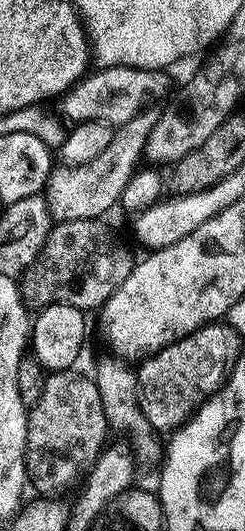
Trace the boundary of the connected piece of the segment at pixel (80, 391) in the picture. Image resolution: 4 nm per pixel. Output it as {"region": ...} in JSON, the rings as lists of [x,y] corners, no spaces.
{"region":[[[59,369],[51,372],[46,378],[40,399],[36,399],[36,403],[29,406],[26,415],[26,472],[33,488],[35,485],[39,489],[37,492],[42,495],[57,494],[57,489],[68,484],[82,468],[85,470],[87,466],[98,460],[108,441],[104,403],[100,399],[97,380],[93,376],[85,377],[78,372],[74,369]]]}

